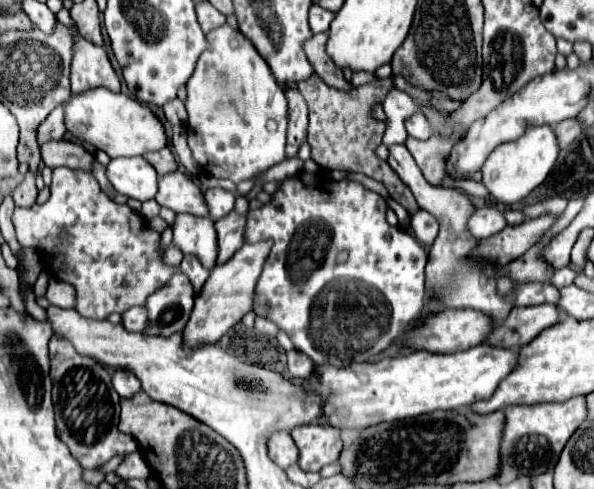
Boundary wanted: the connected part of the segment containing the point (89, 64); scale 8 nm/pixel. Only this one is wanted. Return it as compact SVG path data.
M72 31L72 35L76 35L72 73L70 73L72 93L80 95L82 91L90 91L96 87L106 87L118 93L120 79L108 61L106 49L78 37L78 31Z

